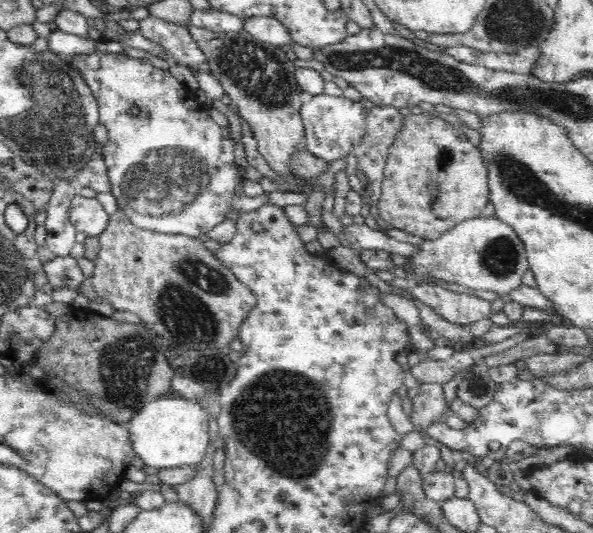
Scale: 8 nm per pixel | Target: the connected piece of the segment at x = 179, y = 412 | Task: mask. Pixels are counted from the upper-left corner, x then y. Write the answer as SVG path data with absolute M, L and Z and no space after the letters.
M160 396L143 404L131 421L127 430L133 445L133 451L148 466L156 469L181 468L197 465L202 461L210 439L208 438L208 414L197 400L172 399Z

